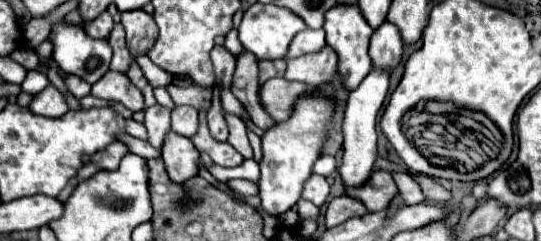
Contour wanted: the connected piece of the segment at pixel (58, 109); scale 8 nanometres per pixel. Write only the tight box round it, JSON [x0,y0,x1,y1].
[28,84,68,118]

